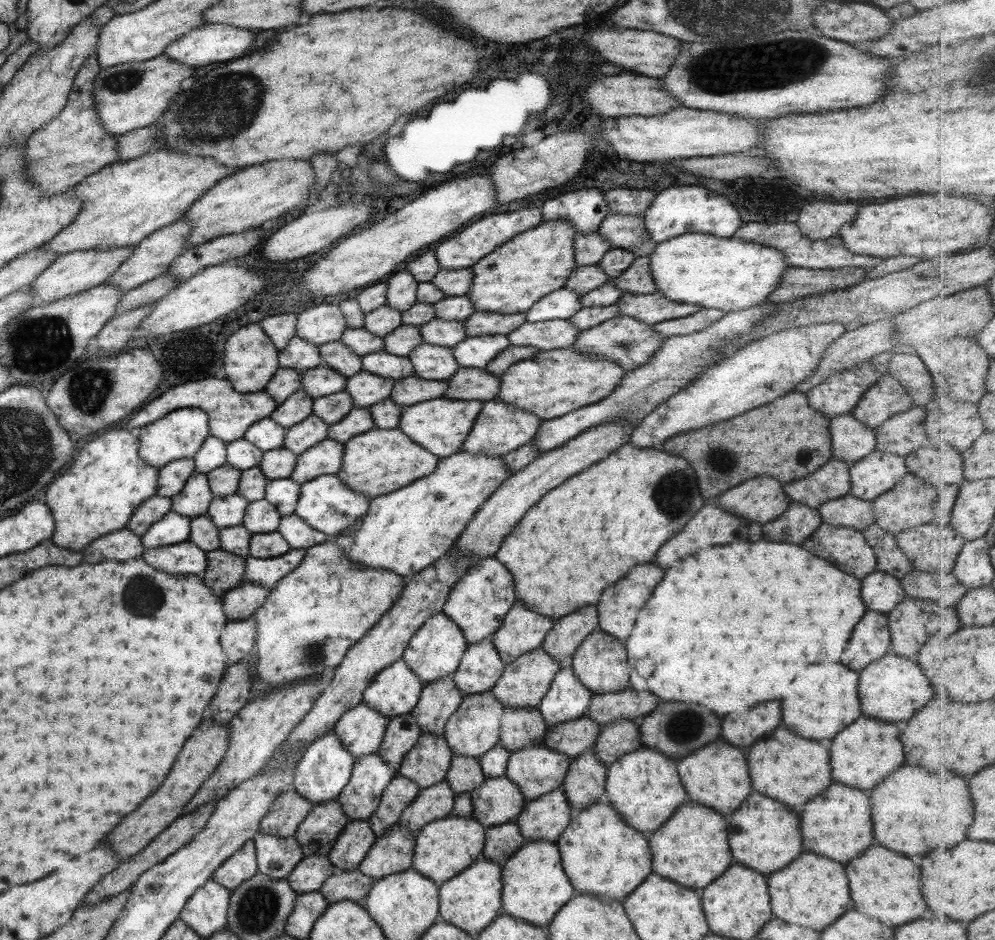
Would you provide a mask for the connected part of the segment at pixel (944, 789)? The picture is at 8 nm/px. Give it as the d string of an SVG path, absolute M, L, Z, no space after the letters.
M901 766L871 790L873 836L885 848L907 856L925 854L939 848L953 848L967 838L969 826L975 822L975 804L965 776L931 774L917 766Z

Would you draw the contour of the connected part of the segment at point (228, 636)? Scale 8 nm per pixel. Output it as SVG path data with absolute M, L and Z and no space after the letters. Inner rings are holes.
M253 616L246 620L226 623L219 642L229 665L251 656L255 646L255 633Z

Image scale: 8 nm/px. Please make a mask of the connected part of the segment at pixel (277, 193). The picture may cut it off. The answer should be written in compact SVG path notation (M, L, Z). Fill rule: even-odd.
M299 160L263 162L239 170L233 176L223 178L215 186L211 186L183 213L182 218L191 222L191 231L187 233L187 245L203 244L212 238L258 228L265 221L281 218L289 210L296 208L301 201L306 200L305 196L311 184L311 166Z

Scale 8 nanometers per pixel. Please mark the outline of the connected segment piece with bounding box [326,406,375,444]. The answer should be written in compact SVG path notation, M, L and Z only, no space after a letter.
M352 406L351 410L339 422L328 425L326 438L344 444L347 439L367 432L367 430L373 429L374 426L368 407L355 408L355 406Z

